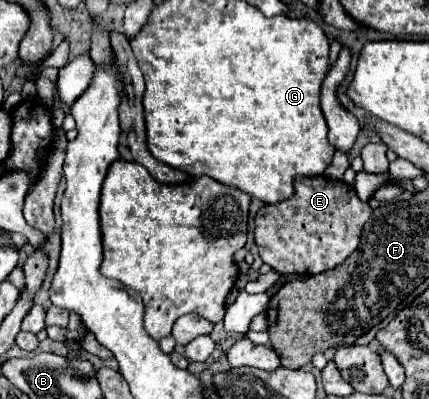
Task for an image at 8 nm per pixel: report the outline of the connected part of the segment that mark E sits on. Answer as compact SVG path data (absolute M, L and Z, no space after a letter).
M324 175L298 177L292 198L266 204L254 218L254 240L264 264L278 274L312 276L342 264L360 242L364 222L372 216L368 202L360 202L350 184Z

